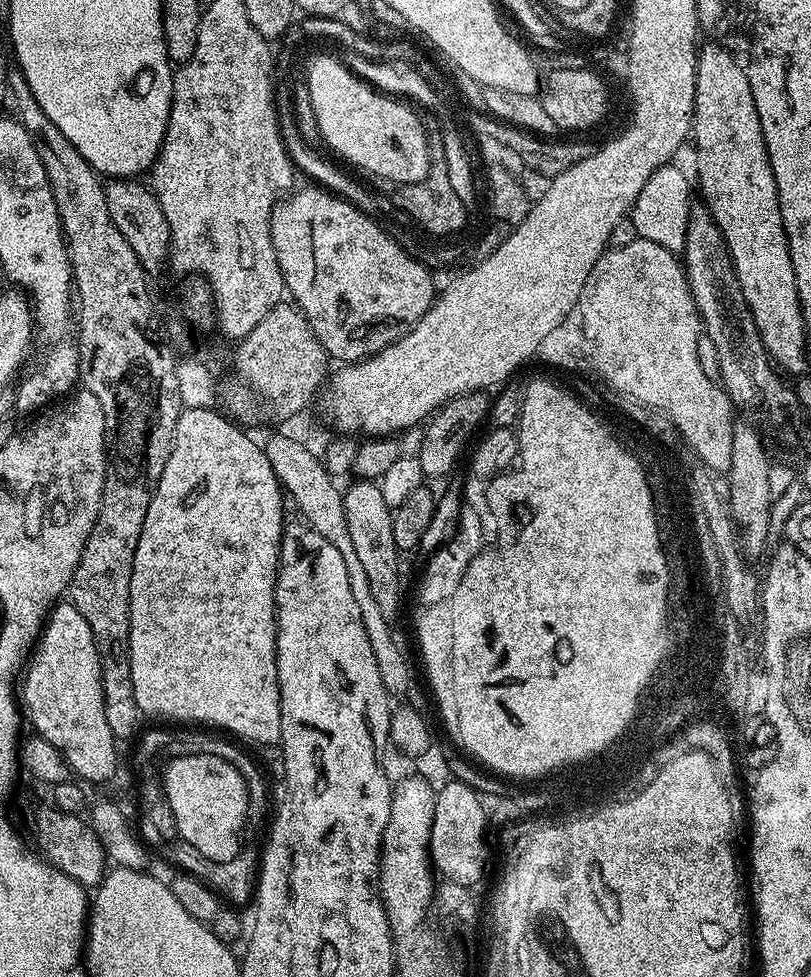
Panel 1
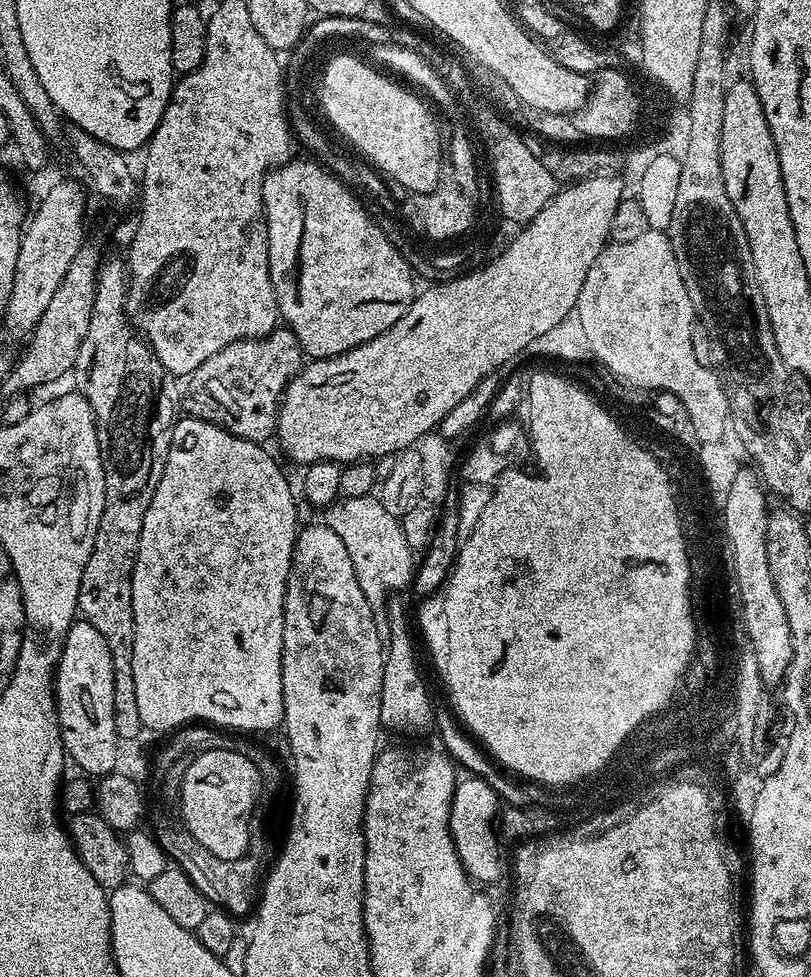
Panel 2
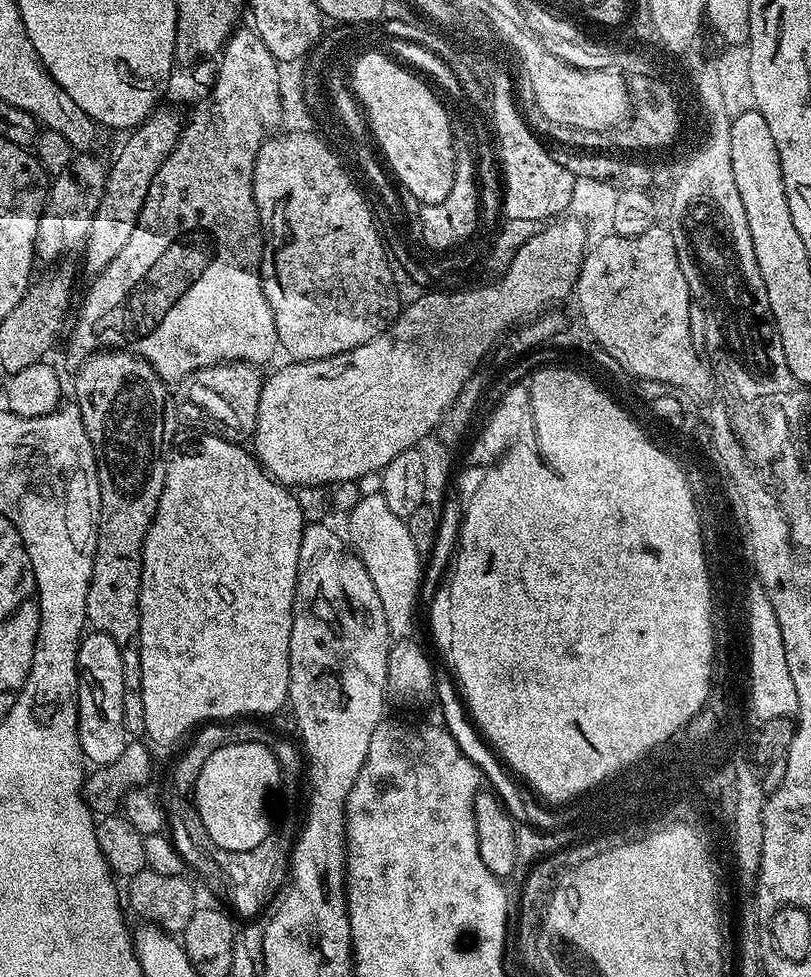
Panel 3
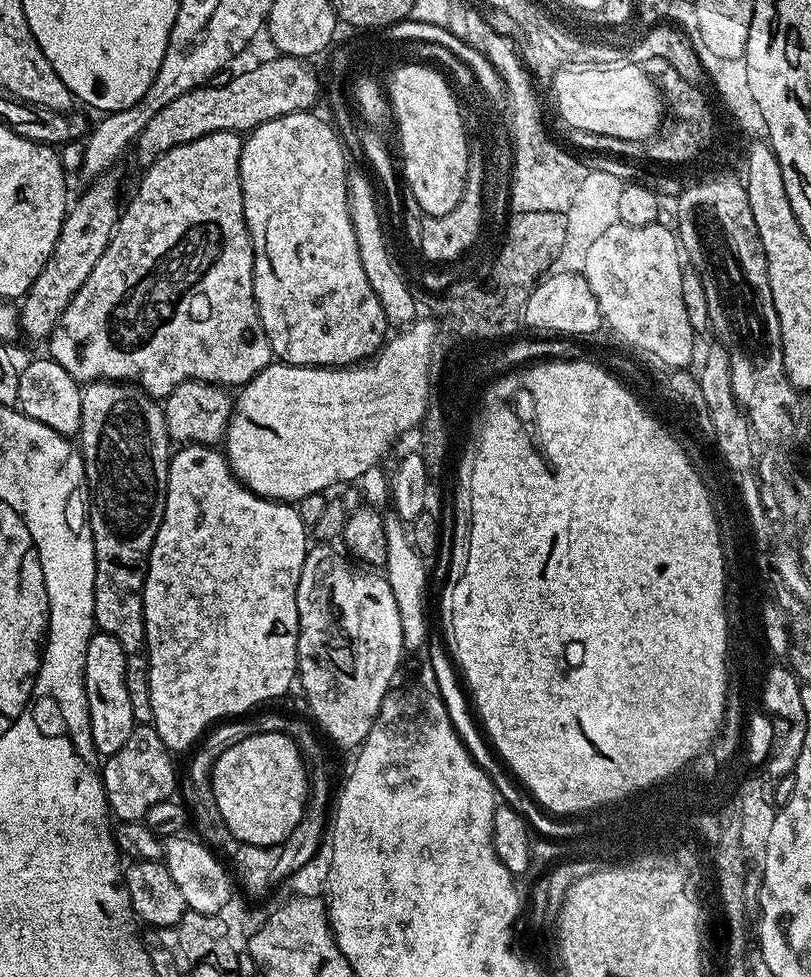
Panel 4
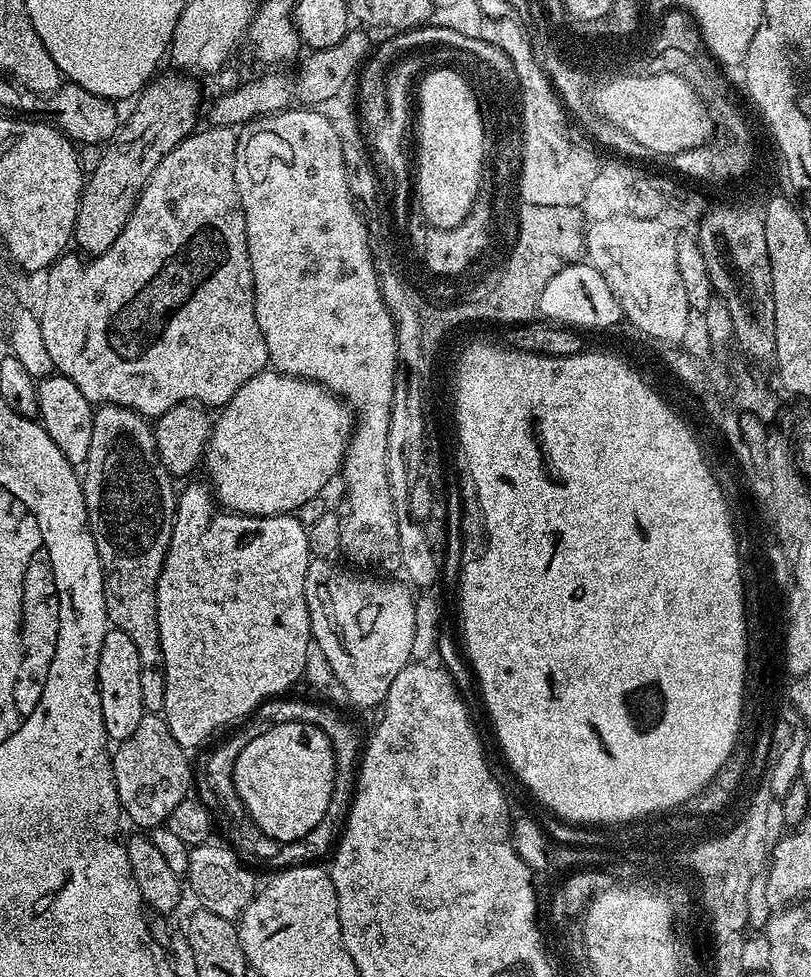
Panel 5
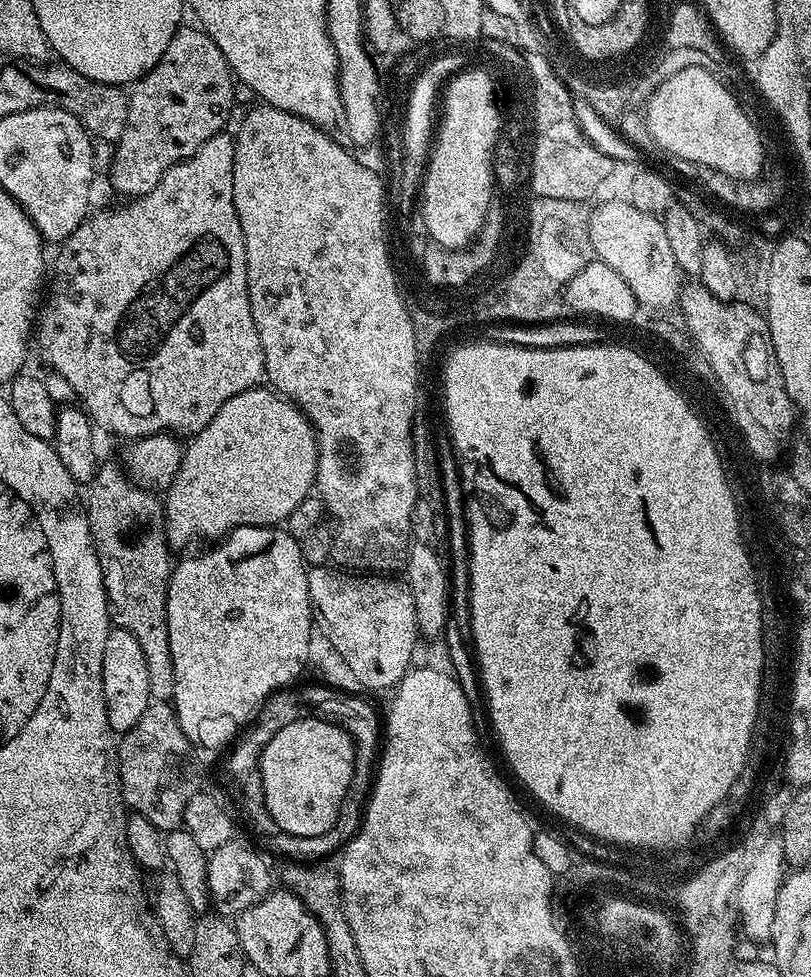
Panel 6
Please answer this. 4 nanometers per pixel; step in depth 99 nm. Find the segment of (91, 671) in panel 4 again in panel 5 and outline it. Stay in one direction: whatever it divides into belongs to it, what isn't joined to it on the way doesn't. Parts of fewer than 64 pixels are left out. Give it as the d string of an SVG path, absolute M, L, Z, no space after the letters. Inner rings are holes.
M109 627L98 654L98 694L102 698L102 726L106 726L109 741L119 742L130 738L138 722L146 715L142 702L142 670L138 662L138 650L122 630Z

